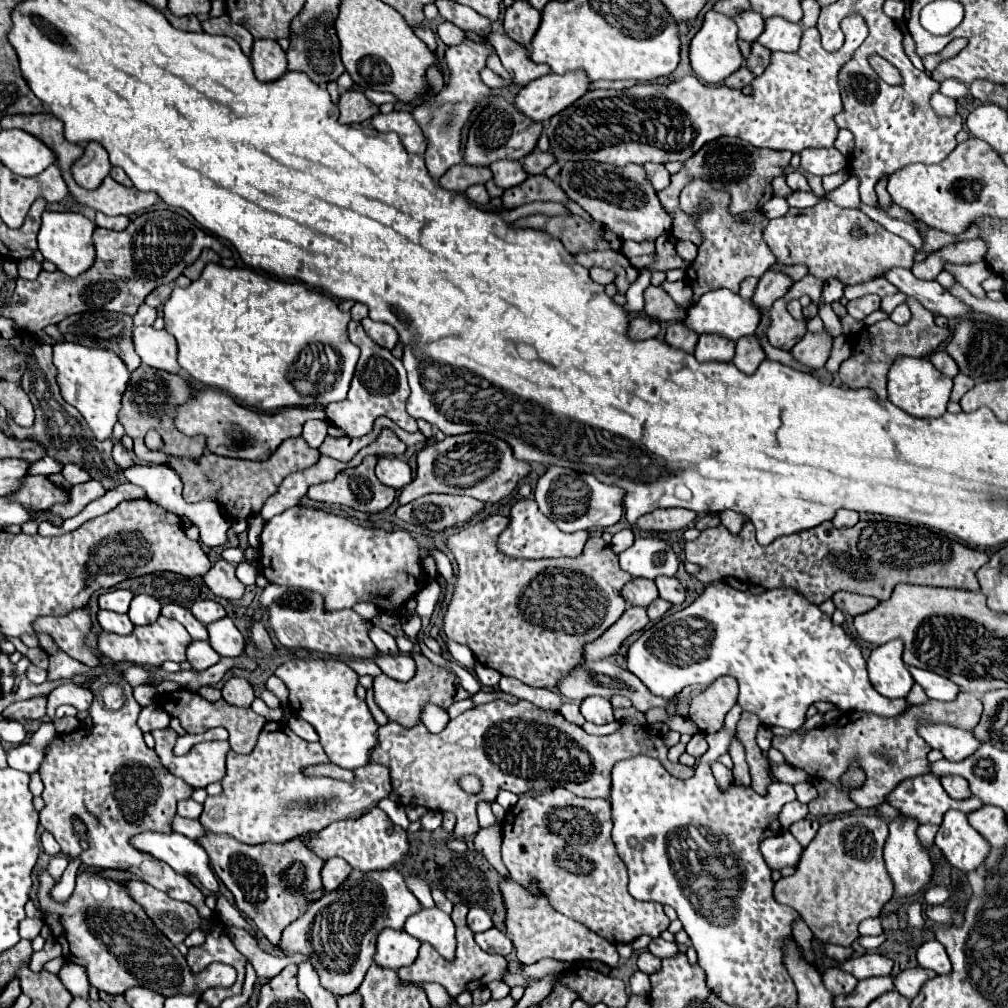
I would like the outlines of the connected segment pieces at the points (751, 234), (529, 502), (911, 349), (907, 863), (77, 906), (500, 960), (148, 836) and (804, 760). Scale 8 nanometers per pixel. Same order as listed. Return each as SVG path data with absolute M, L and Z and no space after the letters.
M693 178L681 192L681 208L685 212L693 212L699 204L705 202L711 210L705 210L697 216L697 226L703 232L703 244L699 246L697 260L687 270L687 282L693 288L693 300L697 302L701 294L717 288L727 288L731 292L739 292L741 280L753 276L761 278L777 260L769 246L763 240L763 230L769 224L763 212L745 212L745 214L729 214L731 194L727 190L715 190L707 180Z
M525 498L519 500L513 508L511 508L511 524L509 528L501 534L499 538L499 548L503 554L513 556L513 558L529 558L529 560L537 560L537 558L559 558L559 556L579 556L581 548L585 546L587 540L587 532L573 532L573 534L565 534L561 532L547 516L543 516L537 508L537 502L533 498Z
M907 298L907 306L909 306L909 310L913 314L909 324L897 326L887 318L887 320L881 320L881 322L877 322L873 326L865 326L855 336L849 336L851 346L853 346L853 354L839 368L839 378L841 378L843 384L847 384L849 388L871 388L881 400L885 400L887 398L887 372L889 372L891 364L899 356L927 358L931 352L937 350L937 346L943 340L947 340L949 330L939 328L933 322L933 314L925 306L921 306L919 300Z
M899 816L889 822L889 838L885 844L885 864L895 886L895 896L913 896L931 882L933 866L927 850L921 846L917 838L917 826L919 822L911 816Z
M47 868L39 870L39 888L37 888L37 898L39 898L39 908L45 912L45 922L53 930L53 936L59 938L63 948L69 948L65 960L75 962L85 968L91 986L97 990L103 990L107 994L123 994L133 986L143 986L155 992L197 992L197 988L207 990L207 988L229 988L233 986L237 972L229 968L227 964L209 964L203 972L193 974L185 956L155 928L155 924L149 920L145 910L129 896L129 892L123 888L121 882L103 878L93 872L81 872L77 876L77 884L73 894L65 902L55 902L51 898L51 888L57 884L57 880L47 872Z
M459 904L453 908L451 912L451 918L453 922L457 924L457 954L453 960L445 960L443 956L439 956L439 952L423 942L421 948L419 948L419 956L417 960L411 964L411 966L405 966L405 968L399 968L397 970L397 976L401 980L407 980L407 982L437 982L441 984L449 996L457 996L459 992L463 990L477 990L477 988L483 988L487 986L489 982L493 980L501 980L503 978L503 972L507 970L507 960L503 956L493 956L493 954L487 954L483 952L477 942L473 940L473 932L469 930L467 926L467 912L469 912L469 906L467 904Z
M149 830L133 836L131 846L157 860L163 860L179 874L197 876L207 890L219 892L219 882L209 868L209 856L195 840L177 836L175 832L165 834Z
M959 692L953 702L927 700L925 704L911 704L903 714L893 718L869 712L841 712L833 726L823 724L803 734L791 732L789 736L775 736L773 746L785 756L787 764L805 770L813 778L825 778L833 784L839 784L839 778L847 770L849 762L859 758L867 780L861 788L851 790L851 798L859 804L859 808L875 808L885 802L897 784L929 772L927 755L931 748L917 736L917 724L921 724L921 720L957 724L959 728L973 730L981 720L981 712L983 704L975 694Z

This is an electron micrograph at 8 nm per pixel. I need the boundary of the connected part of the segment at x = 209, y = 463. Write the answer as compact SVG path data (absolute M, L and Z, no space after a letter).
M303 438L297 440L285 440L277 452L265 460L265 462L249 462L249 460L235 460L235 458L223 458L213 456L211 452L205 452L199 462L187 460L187 458L171 458L169 466L181 476L183 480L183 498L187 502L201 502L201 500L217 500L223 506L225 514L231 520L249 518L261 510L265 500L277 492L279 484L285 476L293 472L301 472L313 462L319 460L319 450L311 448Z

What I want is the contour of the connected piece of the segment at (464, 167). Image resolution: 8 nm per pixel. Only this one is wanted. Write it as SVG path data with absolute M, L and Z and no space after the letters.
M457 164L449 168L441 178L439 184L445 190L455 190L455 192L465 192L473 184L485 184L491 180L493 174L487 166L469 166L469 164Z

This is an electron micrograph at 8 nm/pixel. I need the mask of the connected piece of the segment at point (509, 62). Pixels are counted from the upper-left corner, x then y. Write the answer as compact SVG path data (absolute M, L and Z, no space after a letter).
M491 32L489 44L495 48L495 52L501 58L503 68L513 76L513 82L519 86L529 84L531 80L537 80L539 76L545 76L551 72L547 64L535 64L529 58L529 52L523 44L509 38L505 32Z

